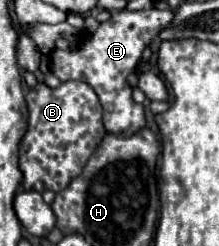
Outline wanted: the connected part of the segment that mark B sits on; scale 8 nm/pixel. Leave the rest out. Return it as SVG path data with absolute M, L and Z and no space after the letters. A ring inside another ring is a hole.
M65 81L57 89L37 83L25 95L29 123L19 143L19 169L23 173L23 189L43 193L47 189L63 191L87 165L93 149L105 137L101 123L101 103L97 93L85 81Z

